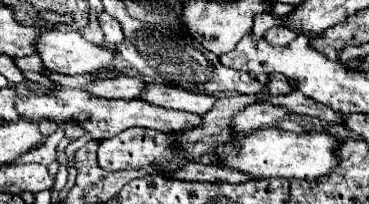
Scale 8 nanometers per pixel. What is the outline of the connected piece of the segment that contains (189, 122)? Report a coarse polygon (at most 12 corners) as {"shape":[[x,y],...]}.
{"shape":[[57,87],[21,95],[19,115],[77,119],[107,139],[135,127],[183,135],[201,115]]}

